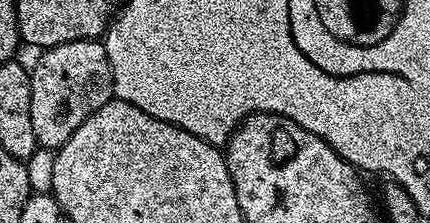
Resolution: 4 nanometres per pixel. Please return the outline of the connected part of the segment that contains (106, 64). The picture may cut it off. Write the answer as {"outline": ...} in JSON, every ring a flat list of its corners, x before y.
{"outline":[[101,39,92,41,68,41,44,50,40,54,37,66,31,69,31,127,35,127,35,139,42,150,56,151,99,107,103,107,113,97,111,63,107,59,105,42]]}

